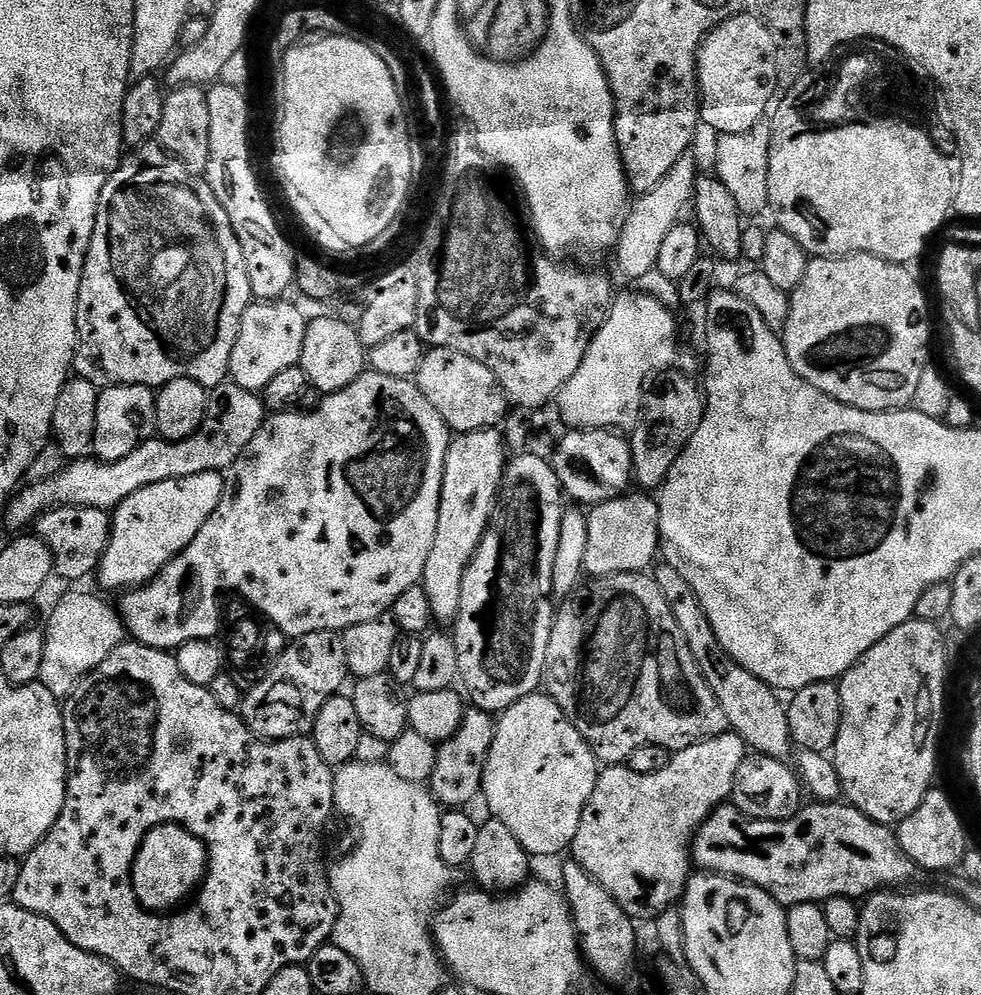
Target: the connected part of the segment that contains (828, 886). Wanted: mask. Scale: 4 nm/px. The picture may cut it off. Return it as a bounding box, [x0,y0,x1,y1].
[692,802,921,906]

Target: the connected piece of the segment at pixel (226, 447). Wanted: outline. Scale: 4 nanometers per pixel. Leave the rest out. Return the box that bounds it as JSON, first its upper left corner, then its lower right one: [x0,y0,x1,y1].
[4,382,266,534]

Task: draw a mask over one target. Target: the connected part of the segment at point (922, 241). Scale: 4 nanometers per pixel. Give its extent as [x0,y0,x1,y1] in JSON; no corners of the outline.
[768,124,956,265]

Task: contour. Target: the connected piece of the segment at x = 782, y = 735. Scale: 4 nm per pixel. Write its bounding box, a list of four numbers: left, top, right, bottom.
[654,562,794,761]

